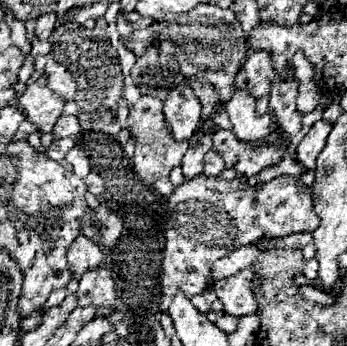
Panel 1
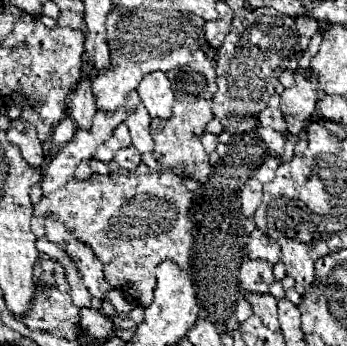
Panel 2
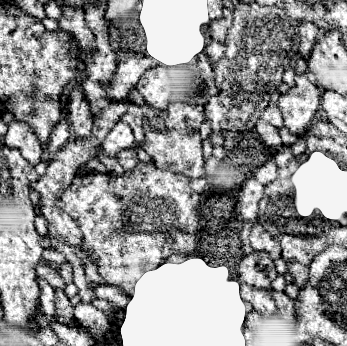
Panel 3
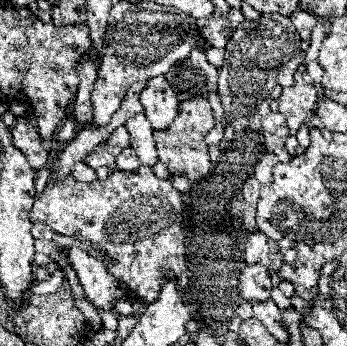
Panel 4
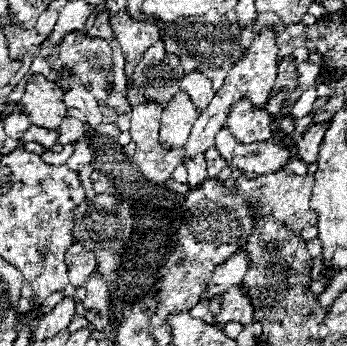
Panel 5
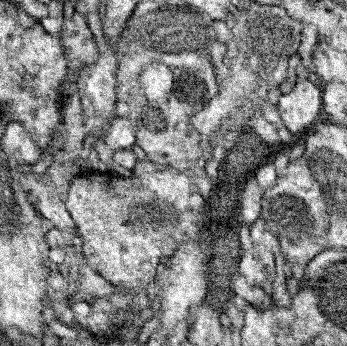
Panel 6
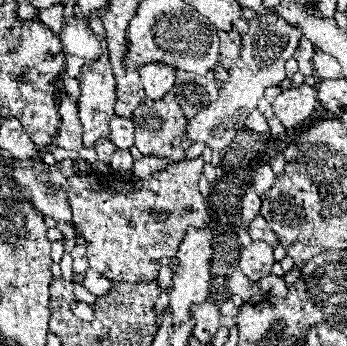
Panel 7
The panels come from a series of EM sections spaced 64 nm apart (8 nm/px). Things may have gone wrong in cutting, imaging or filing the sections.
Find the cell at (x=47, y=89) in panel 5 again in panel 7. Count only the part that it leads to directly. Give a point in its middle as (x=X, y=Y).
(x=292, y=106)

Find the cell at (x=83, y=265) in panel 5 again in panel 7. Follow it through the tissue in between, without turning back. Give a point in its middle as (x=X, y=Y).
(x=259, y=229)

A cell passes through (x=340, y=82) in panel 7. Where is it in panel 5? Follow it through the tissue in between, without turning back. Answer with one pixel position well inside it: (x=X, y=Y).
(x=14, y=125)

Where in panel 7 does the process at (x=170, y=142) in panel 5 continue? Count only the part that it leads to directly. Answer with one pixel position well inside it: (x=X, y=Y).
(x=157, y=79)

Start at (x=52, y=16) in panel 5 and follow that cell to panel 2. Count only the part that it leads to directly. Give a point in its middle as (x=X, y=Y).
(x=307, y=26)

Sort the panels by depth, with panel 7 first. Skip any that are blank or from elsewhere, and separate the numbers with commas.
7, 6, 3, 2, 4, 1, 5

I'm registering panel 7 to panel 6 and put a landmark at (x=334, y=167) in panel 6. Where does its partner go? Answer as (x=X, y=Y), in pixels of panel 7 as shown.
(x=330, y=165)

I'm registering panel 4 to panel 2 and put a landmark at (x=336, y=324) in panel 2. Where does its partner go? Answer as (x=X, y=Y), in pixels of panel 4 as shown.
(x=336, y=324)

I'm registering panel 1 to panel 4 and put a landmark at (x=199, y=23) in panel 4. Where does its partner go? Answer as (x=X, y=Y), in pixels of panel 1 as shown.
(x=146, y=22)

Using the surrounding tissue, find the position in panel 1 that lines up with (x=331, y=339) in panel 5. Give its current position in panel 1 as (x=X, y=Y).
(x=333, y=333)

